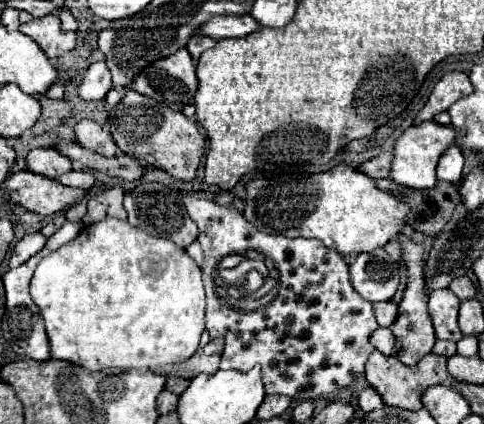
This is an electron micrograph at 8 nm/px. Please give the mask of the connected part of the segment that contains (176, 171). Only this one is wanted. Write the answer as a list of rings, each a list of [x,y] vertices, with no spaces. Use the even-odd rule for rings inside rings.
[[[133,89],[127,91],[119,105],[109,111],[109,131],[125,155],[135,157],[147,167],[163,169],[181,181],[193,181],[205,151],[205,137],[201,135],[197,123],[155,99],[135,93]]]

